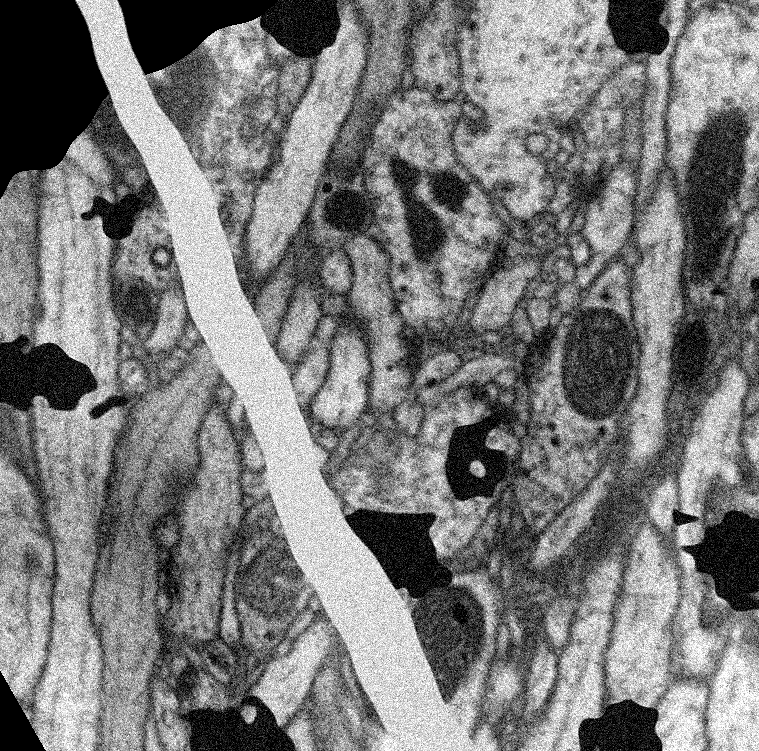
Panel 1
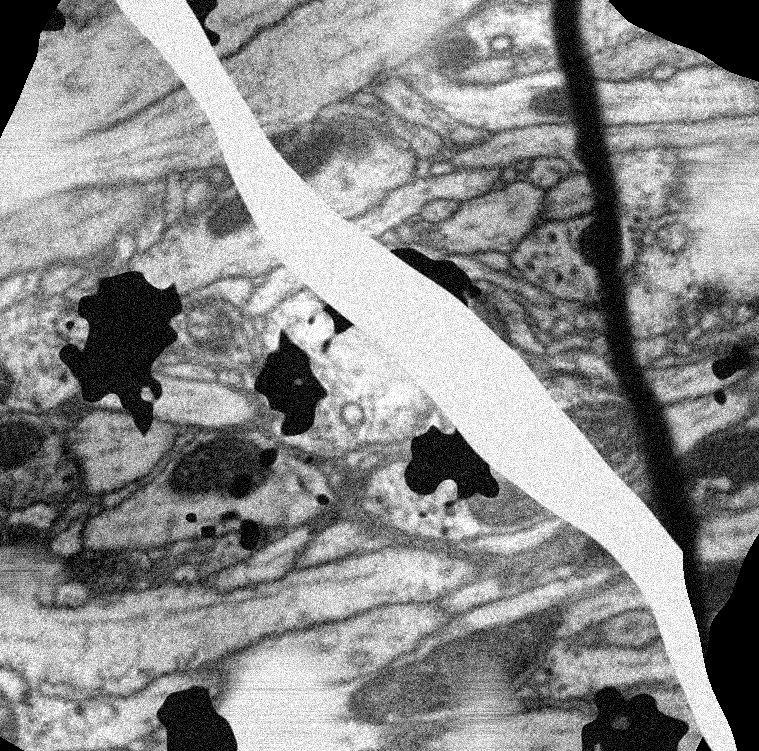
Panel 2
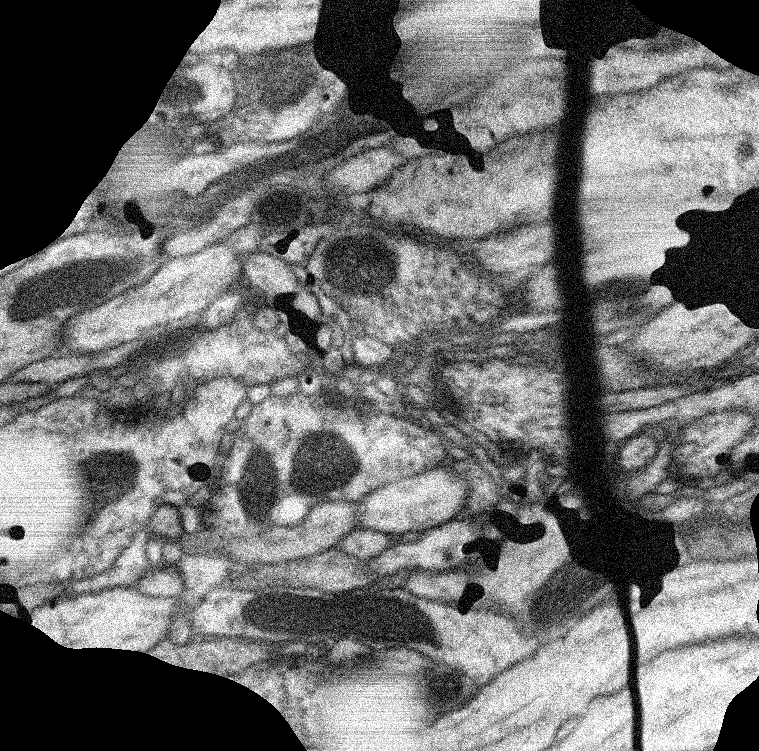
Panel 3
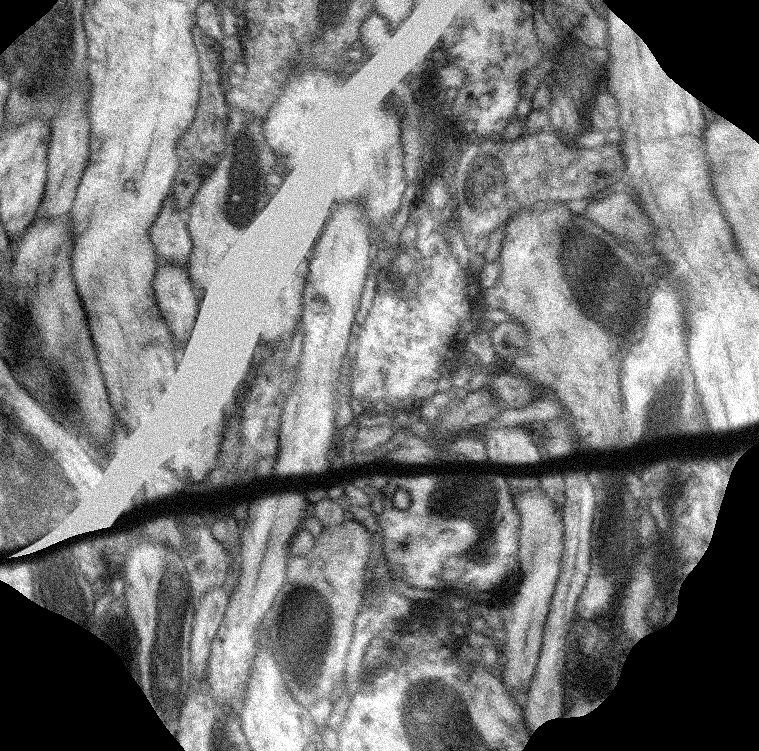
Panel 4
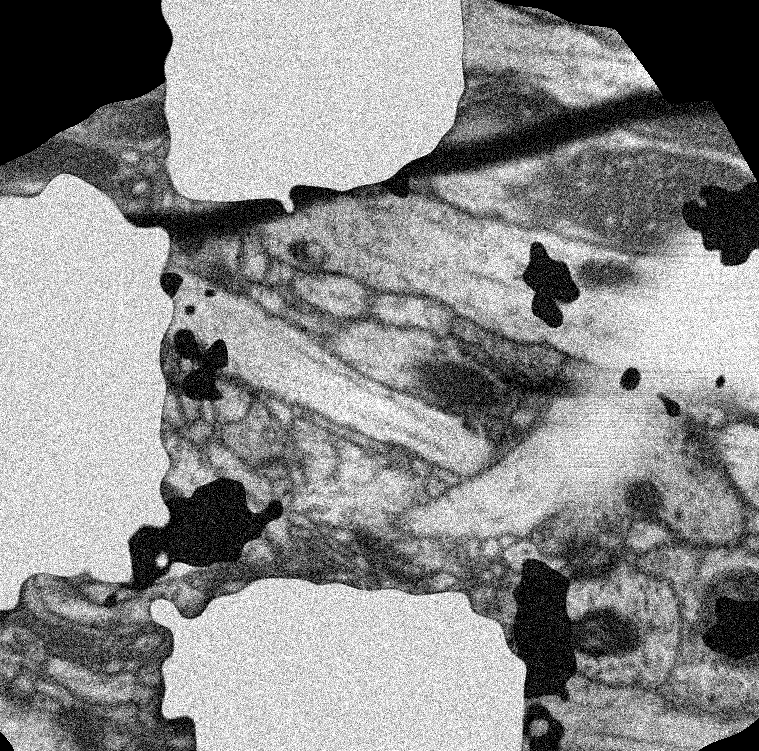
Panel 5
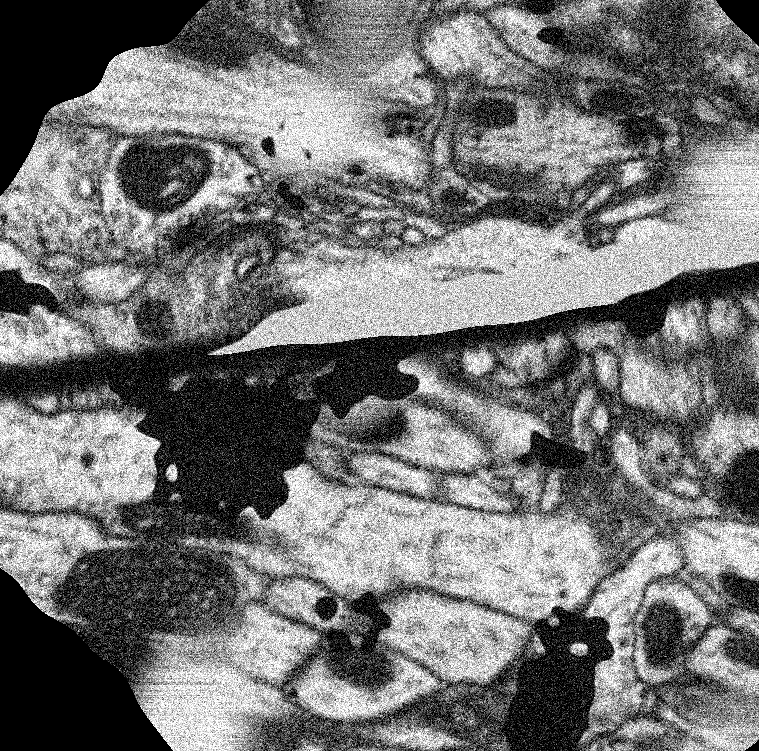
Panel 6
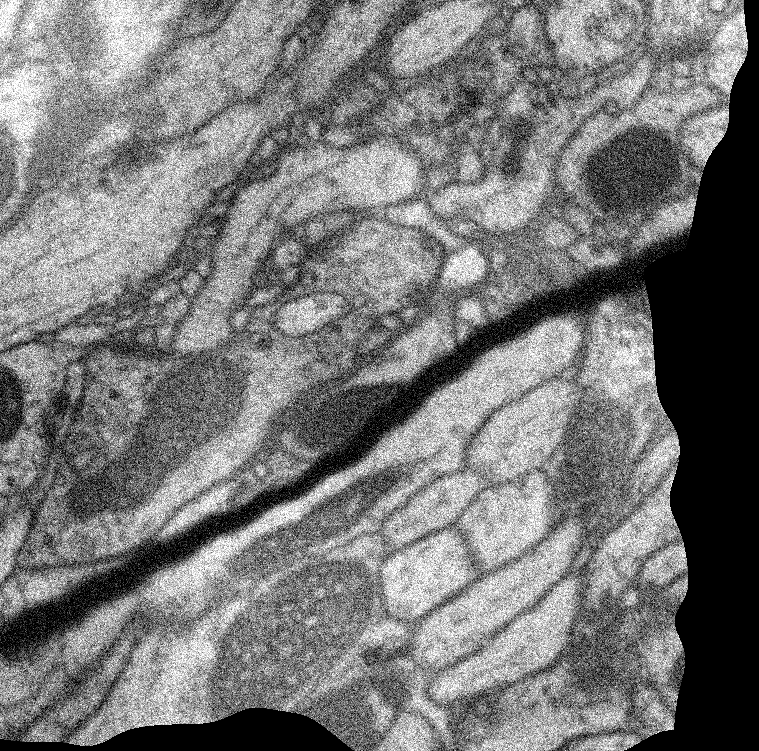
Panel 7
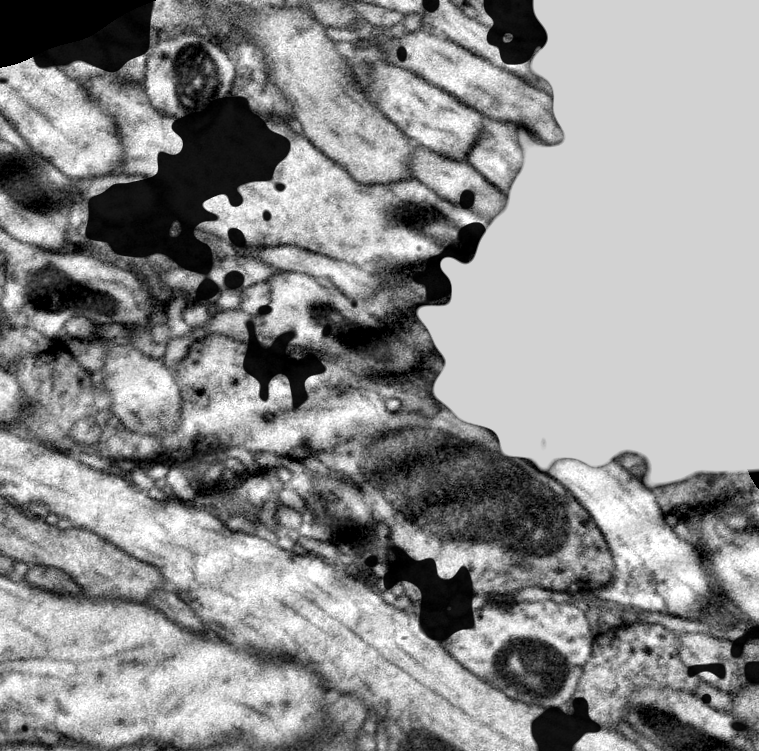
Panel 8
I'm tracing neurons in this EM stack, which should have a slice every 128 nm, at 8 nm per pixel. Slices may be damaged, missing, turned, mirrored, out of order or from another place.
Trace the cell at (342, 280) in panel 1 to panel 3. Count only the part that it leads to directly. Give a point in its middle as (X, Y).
(365, 543)

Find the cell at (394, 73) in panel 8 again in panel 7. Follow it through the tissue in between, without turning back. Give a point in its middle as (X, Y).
(509, 520)

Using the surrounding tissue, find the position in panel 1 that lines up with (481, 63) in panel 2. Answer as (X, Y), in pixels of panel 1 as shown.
(165, 278)

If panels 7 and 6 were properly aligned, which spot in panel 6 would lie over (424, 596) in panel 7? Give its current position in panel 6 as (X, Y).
(273, 668)

